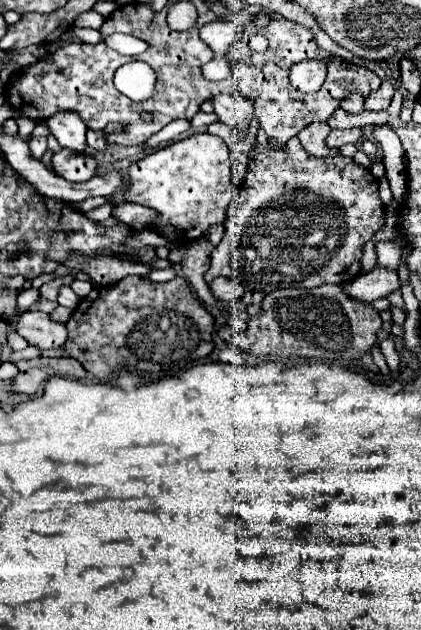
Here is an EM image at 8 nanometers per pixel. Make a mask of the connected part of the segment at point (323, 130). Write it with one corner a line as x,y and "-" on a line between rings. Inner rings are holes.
310,123
308,127
304,127
304,131
300,131
296,137
298,141
302,143
302,147
306,147
306,151
310,155
316,155
316,157
324,157
327,155
336,155
339,150
328,149
326,147
326,135
330,133
330,127
326,123

